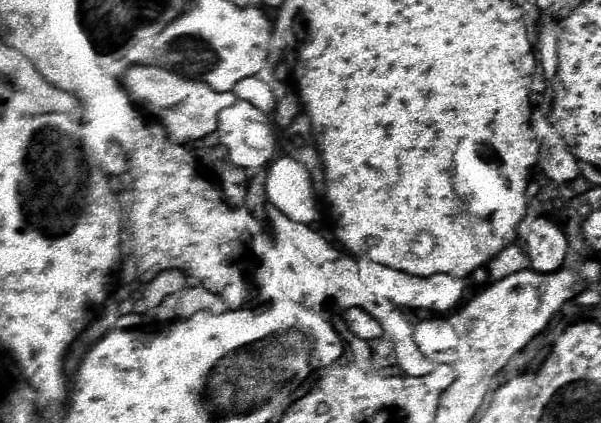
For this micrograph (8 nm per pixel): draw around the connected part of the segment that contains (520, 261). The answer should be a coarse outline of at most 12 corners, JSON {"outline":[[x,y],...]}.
{"outline":[[508,245],[490,257],[492,279],[528,269],[522,247]]}

